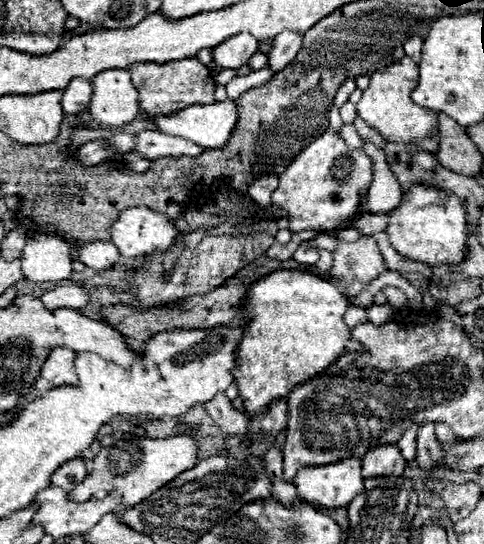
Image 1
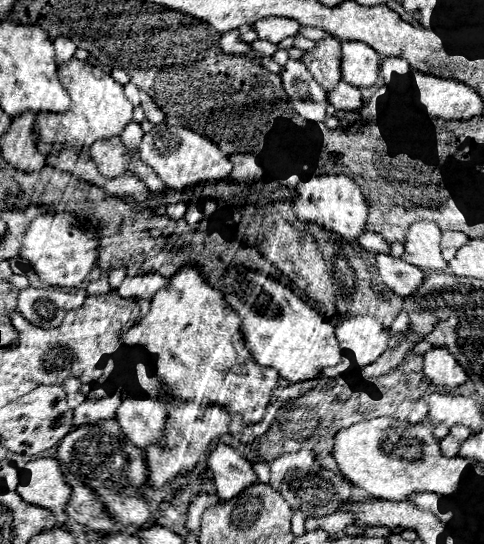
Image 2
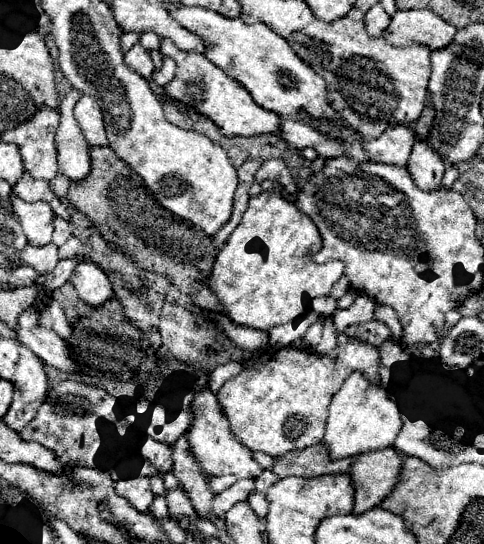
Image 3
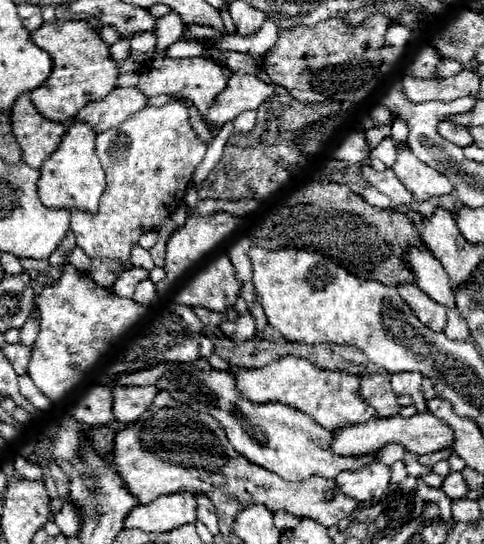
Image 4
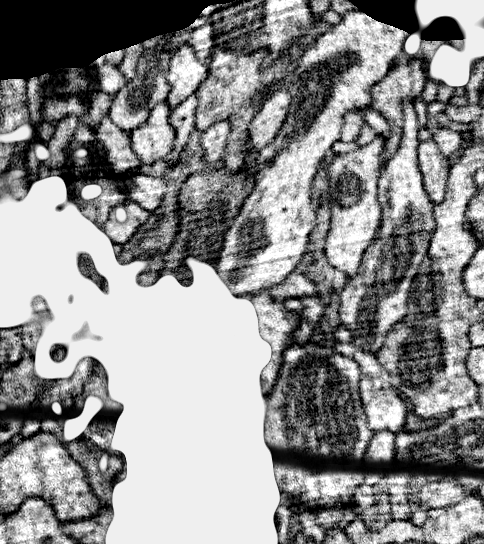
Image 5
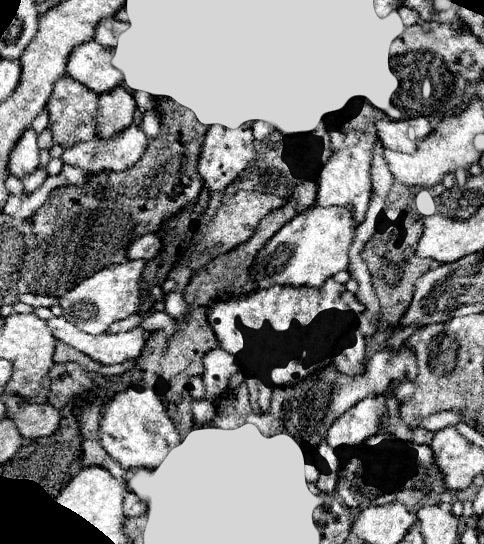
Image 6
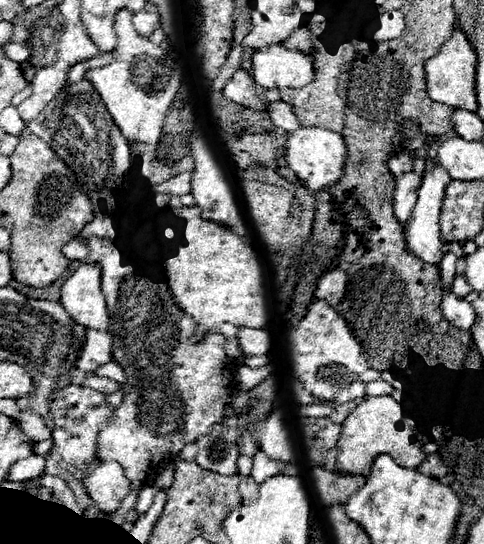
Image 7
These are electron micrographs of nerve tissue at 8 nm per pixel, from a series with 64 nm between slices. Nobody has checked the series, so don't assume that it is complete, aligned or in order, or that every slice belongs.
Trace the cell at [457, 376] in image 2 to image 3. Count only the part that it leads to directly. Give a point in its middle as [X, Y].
[88, 114]

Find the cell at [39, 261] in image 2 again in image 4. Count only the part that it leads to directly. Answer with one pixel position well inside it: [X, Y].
[74, 179]

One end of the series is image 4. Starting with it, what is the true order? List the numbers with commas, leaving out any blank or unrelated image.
4, 3, 5, 1, 7, 6, 2

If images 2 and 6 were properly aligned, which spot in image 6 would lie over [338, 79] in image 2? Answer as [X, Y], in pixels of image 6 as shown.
[103, 105]

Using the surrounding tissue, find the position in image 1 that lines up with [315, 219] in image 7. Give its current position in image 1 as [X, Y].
[212, 234]

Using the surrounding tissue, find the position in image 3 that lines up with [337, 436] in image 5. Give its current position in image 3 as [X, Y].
[391, 205]

